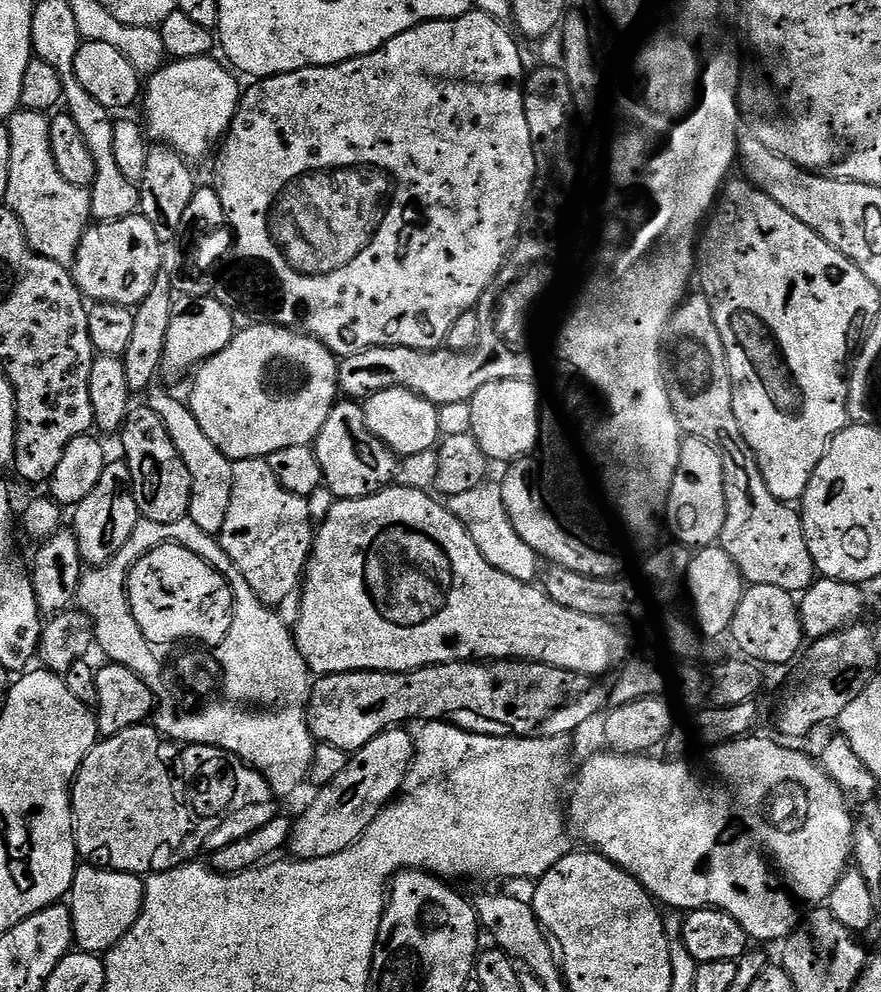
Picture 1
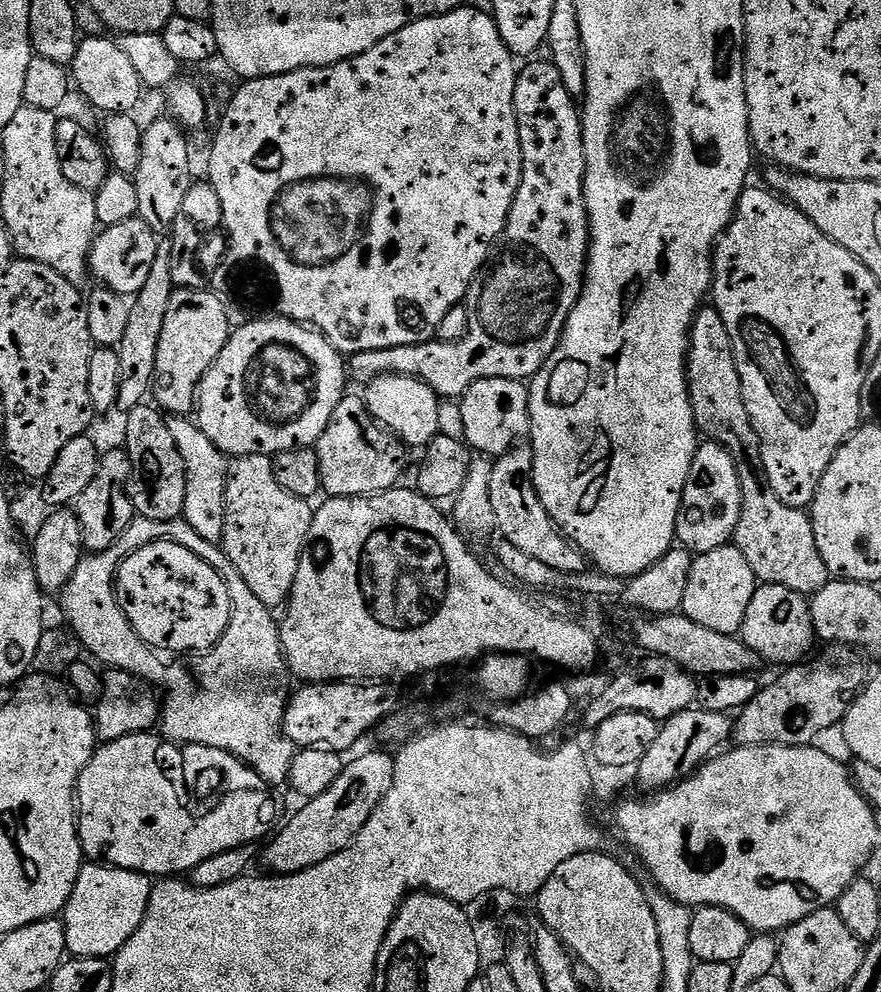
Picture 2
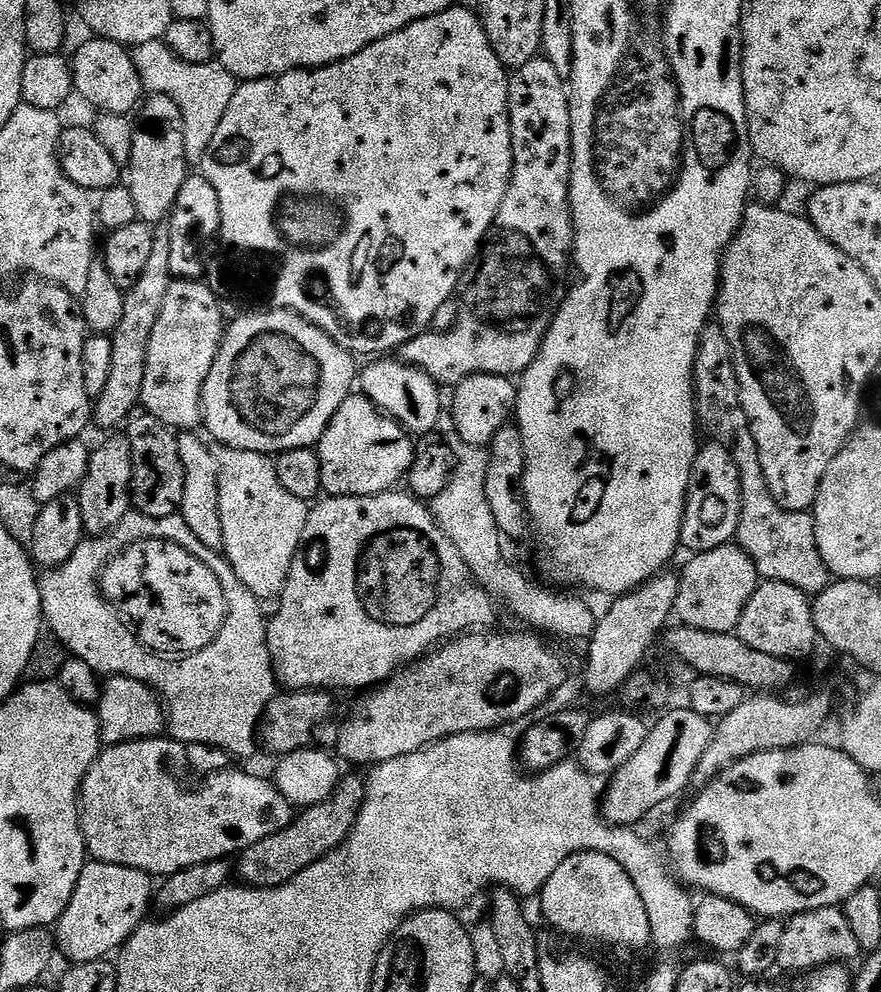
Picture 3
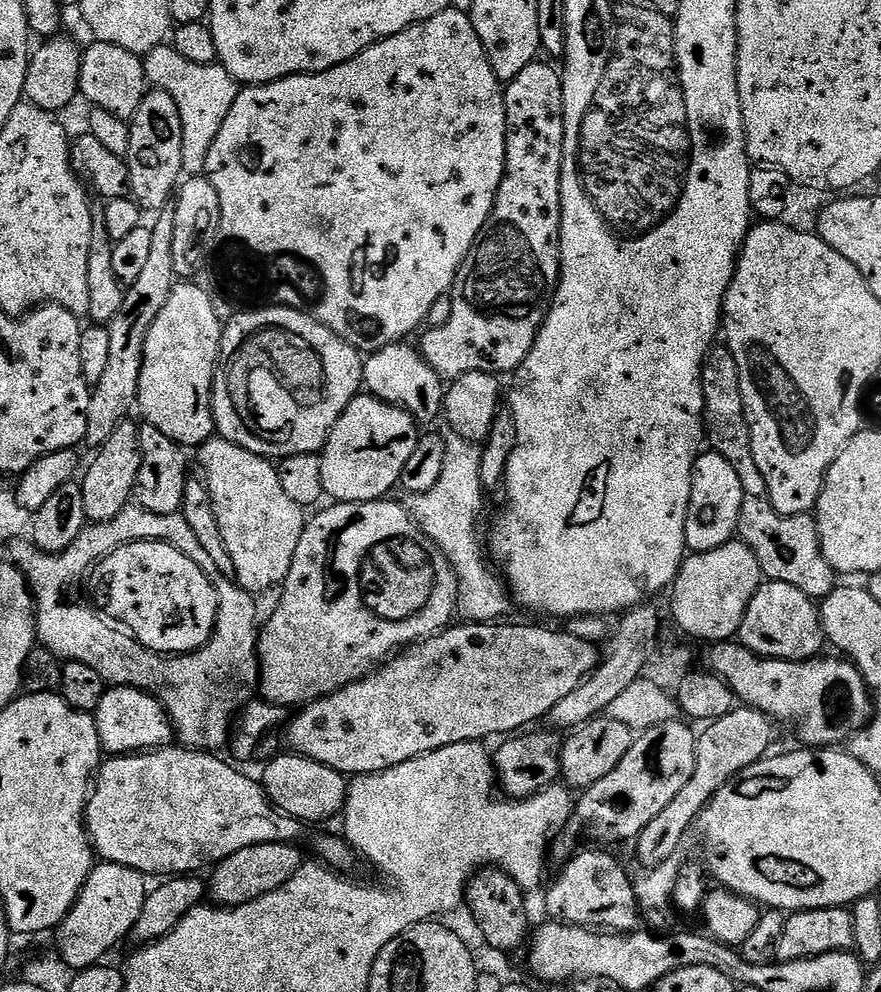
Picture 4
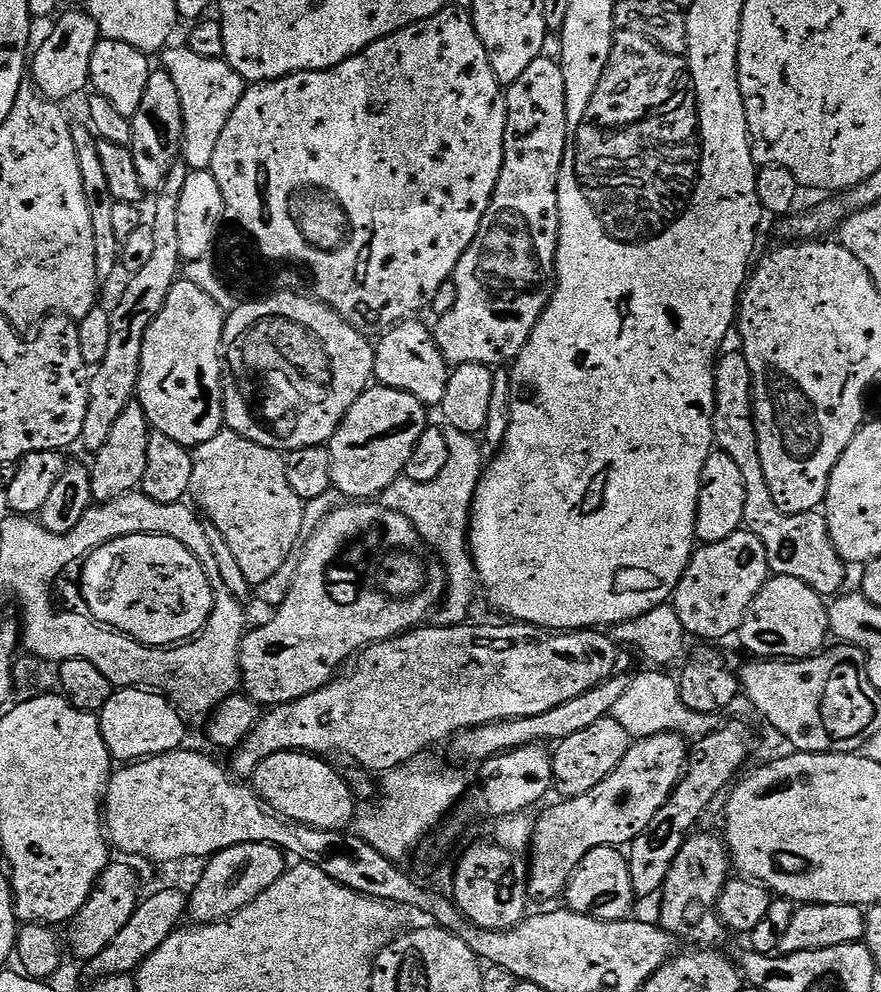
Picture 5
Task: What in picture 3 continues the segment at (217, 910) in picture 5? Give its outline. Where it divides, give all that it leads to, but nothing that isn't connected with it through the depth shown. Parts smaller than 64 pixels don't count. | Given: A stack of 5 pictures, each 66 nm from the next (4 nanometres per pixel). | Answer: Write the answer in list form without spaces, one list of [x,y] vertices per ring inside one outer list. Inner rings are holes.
[[[345,775],[336,785],[335,792],[321,804],[313,808],[305,808],[293,819],[286,830],[278,830],[278,834],[270,834],[270,838],[262,838],[254,846],[241,852],[238,857],[238,876],[245,885],[253,888],[273,888],[279,884],[288,884],[290,878],[302,874],[306,866],[314,866],[324,856],[329,856],[339,849],[348,839],[353,826],[364,804],[366,780],[361,776]]]

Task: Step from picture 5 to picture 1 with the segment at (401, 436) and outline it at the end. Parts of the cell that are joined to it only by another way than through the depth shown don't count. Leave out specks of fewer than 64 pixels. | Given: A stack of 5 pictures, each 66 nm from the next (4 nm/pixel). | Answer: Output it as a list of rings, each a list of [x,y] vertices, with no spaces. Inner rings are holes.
[[[348,398],[330,410],[326,426],[316,435],[314,451],[324,475],[323,487],[330,489],[336,500],[357,500],[379,492],[393,479],[398,467],[397,457],[366,426],[363,407]]]

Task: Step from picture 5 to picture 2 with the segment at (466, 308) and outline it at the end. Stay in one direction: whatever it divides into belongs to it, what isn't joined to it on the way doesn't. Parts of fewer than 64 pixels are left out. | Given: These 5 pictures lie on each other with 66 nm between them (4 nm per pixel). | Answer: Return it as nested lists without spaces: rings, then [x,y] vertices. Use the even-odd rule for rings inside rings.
[[[533,59],[531,62],[519,69],[516,77],[516,89],[514,90],[514,110],[518,118],[518,138],[522,146],[522,178],[518,186],[518,194],[512,203],[512,209],[508,215],[508,225],[504,228],[504,233],[500,235],[498,247],[495,249],[494,255],[491,257],[490,263],[487,265],[486,271],[483,273],[482,279],[479,281],[478,287],[475,289],[476,300],[469,299],[467,301],[468,313],[470,314],[470,326],[468,333],[461,340],[454,342],[442,342],[435,338],[428,341],[427,344],[411,344],[410,346],[394,346],[386,350],[370,350],[369,352],[357,352],[347,361],[346,372],[349,377],[352,376],[360,383],[360,386],[367,385],[368,381],[376,380],[378,377],[390,374],[402,374],[403,376],[413,376],[415,380],[421,380],[426,386],[430,386],[436,391],[436,395],[441,398],[459,398],[463,396],[464,391],[468,389],[474,382],[478,382],[482,378],[506,378],[507,380],[518,380],[521,382],[531,381],[536,372],[548,361],[550,354],[554,354],[554,350],[560,341],[560,335],[564,333],[564,327],[568,321],[568,315],[573,306],[578,302],[578,298],[584,289],[584,269],[588,259],[588,211],[586,210],[586,202],[584,201],[584,171],[586,170],[586,154],[582,146],[582,122],[580,121],[582,112],[578,107],[577,101],[566,90],[566,86],[562,86],[562,74],[558,74],[558,70],[547,59]]]

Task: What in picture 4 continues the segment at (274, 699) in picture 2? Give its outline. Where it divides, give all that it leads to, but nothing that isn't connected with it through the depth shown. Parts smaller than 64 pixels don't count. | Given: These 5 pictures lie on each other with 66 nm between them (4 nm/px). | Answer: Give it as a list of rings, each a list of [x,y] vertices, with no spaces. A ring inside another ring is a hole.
[[[129,502],[121,512],[114,514],[114,518],[89,523],[64,552],[41,551],[35,543],[24,538],[17,539],[11,547],[11,559],[24,572],[35,597],[41,645],[44,643],[54,655],[61,656],[56,657],[61,661],[77,660],[90,665],[112,686],[135,685],[144,668],[152,668],[156,681],[147,685],[146,691],[164,705],[177,739],[183,745],[196,750],[220,750],[216,748],[229,743],[238,717],[253,699],[260,682],[258,623],[256,604],[252,601],[255,599],[253,593],[247,592],[229,573],[227,576],[220,569],[223,568],[221,561],[210,558],[209,551],[202,546],[202,542],[198,542],[183,514],[162,514]],[[138,540],[174,542],[182,554],[188,555],[202,568],[216,587],[220,609],[217,611],[214,642],[199,656],[180,661],[173,655],[155,652],[140,644],[119,620],[111,616],[100,620],[100,616],[92,616],[91,612],[80,608],[70,608],[65,603],[64,593],[74,578],[89,575],[90,569],[112,551]]]

